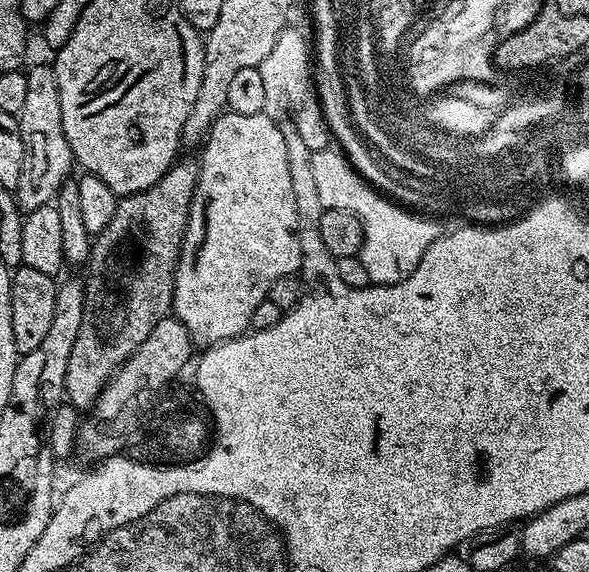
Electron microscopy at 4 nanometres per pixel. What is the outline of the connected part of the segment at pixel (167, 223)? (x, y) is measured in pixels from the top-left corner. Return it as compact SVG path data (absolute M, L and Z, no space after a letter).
M185 158L179 159L148 190L121 197L112 222L93 237L88 267L85 269L84 322L80 322L80 334L72 345L72 358L68 358L65 399L73 408L89 410L106 389L107 382L114 377L119 366L135 352L152 334L156 322L171 315L174 302L174 267L182 253L182 242L186 225L190 223L190 203L198 187L199 165Z

